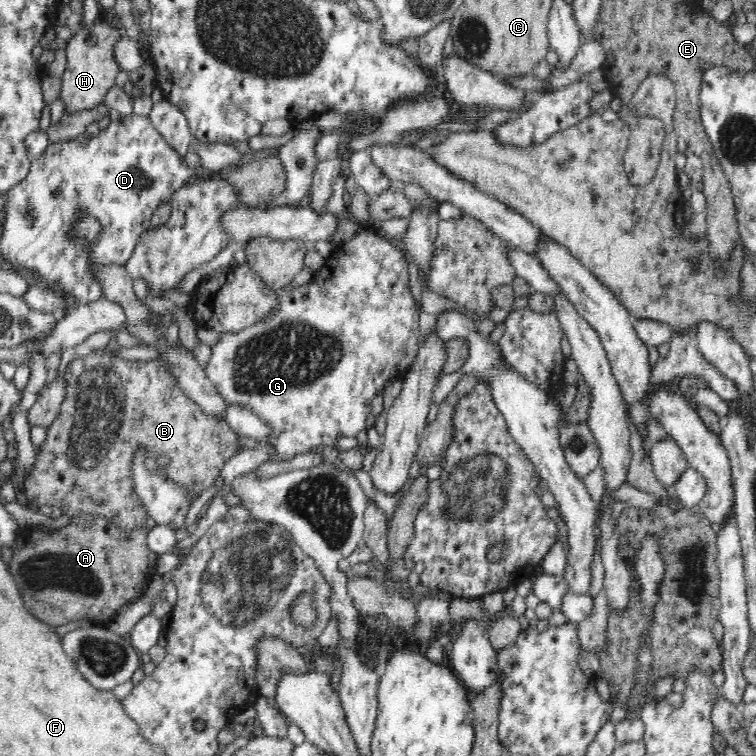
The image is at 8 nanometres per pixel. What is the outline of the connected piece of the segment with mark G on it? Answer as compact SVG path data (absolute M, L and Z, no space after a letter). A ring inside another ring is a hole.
M364 227L355 234L355 238L344 242L340 252L332 258L332 276L329 276L329 270L326 270L325 264L317 273L316 280L290 292L282 293L278 298L276 310L272 310L272 314L266 316L262 322L252 324L252 326L236 333L222 333L222 342L211 347L211 356L205 367L205 373L211 383L214 384L215 389L227 403L234 404L236 402L238 406L254 410L254 413L258 414L262 421L272 429L268 444L275 449L279 460L290 460L306 450L320 446L320 444L330 446L338 440L338 436L356 437L362 430L367 430L372 420L370 402L379 392L383 392L389 380L398 379L401 374L406 374L418 342L418 321L421 319L421 313L420 310L416 309L410 285L408 285L408 259L406 259L405 252L384 238L383 233Z

